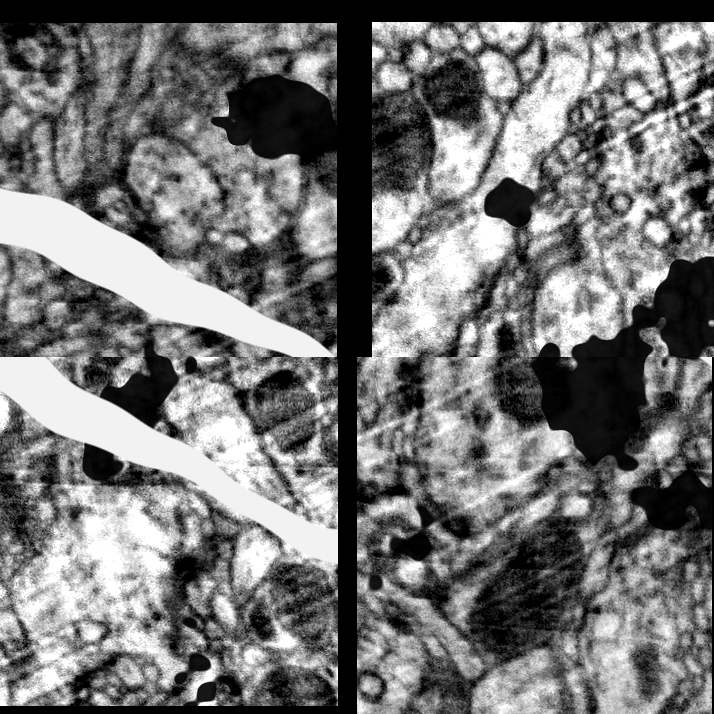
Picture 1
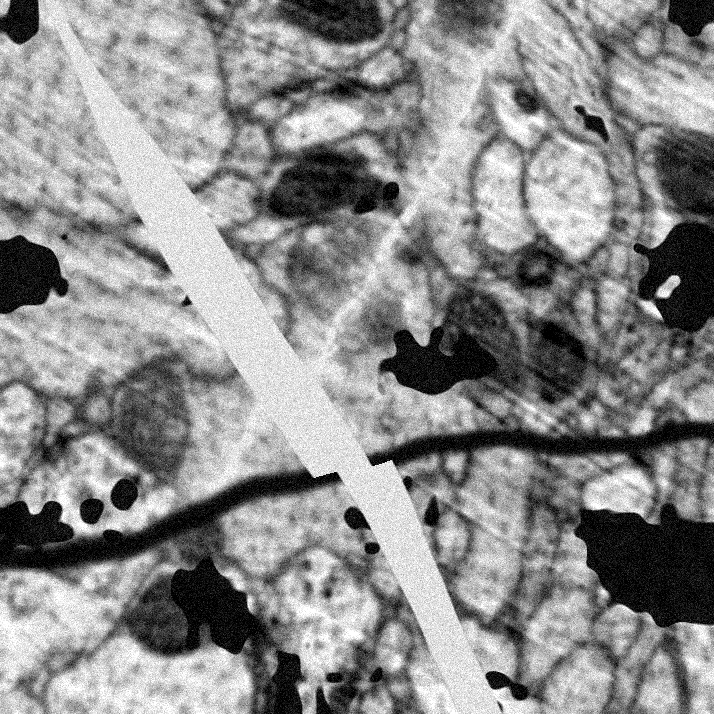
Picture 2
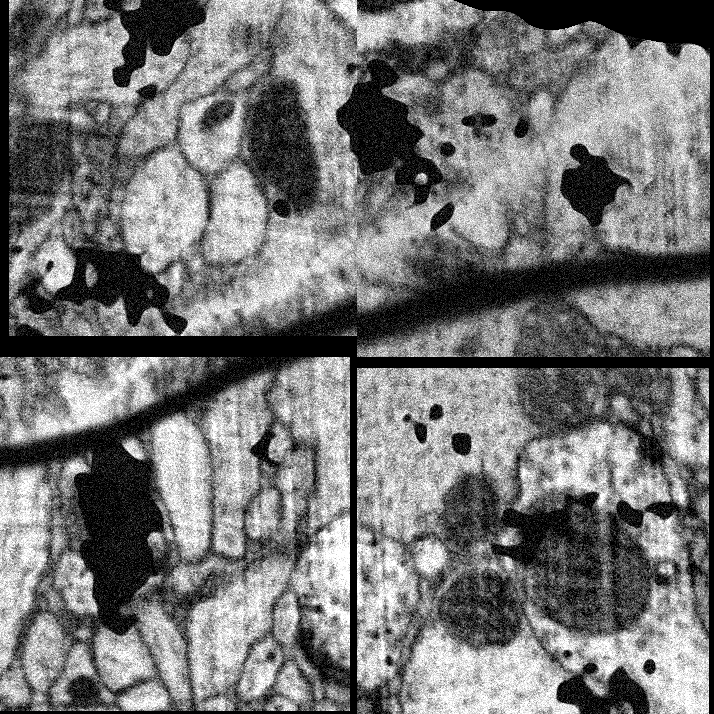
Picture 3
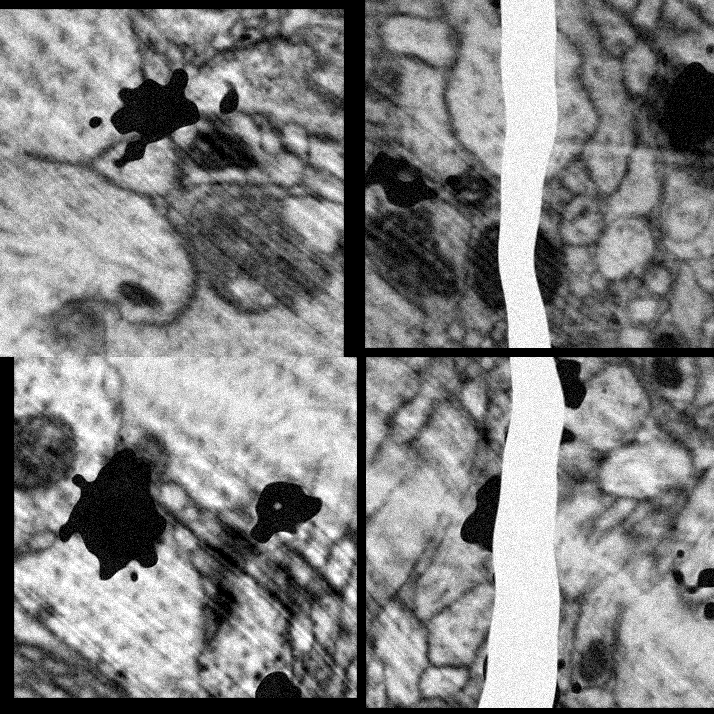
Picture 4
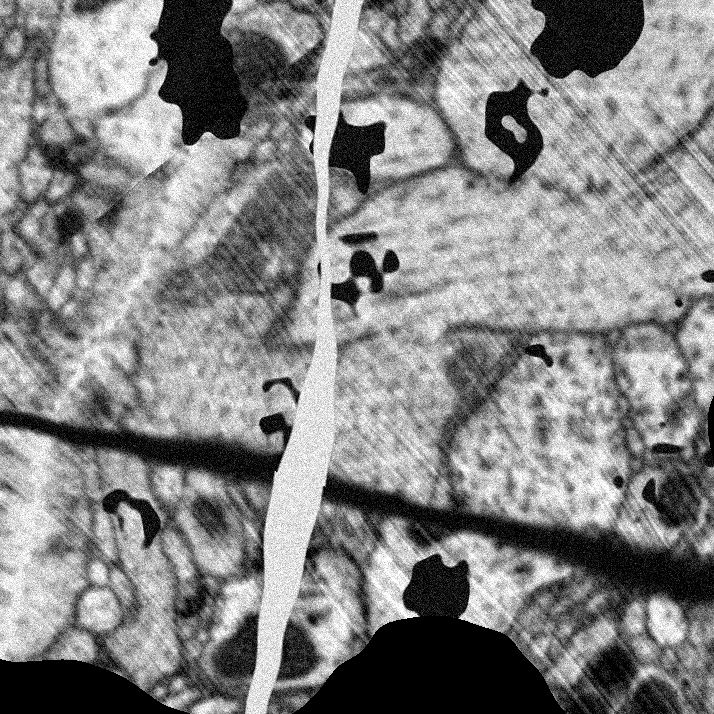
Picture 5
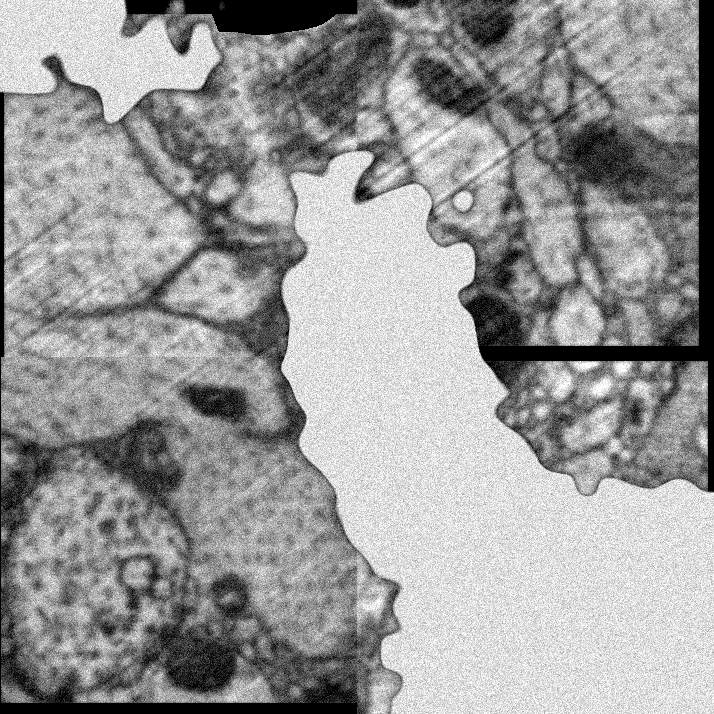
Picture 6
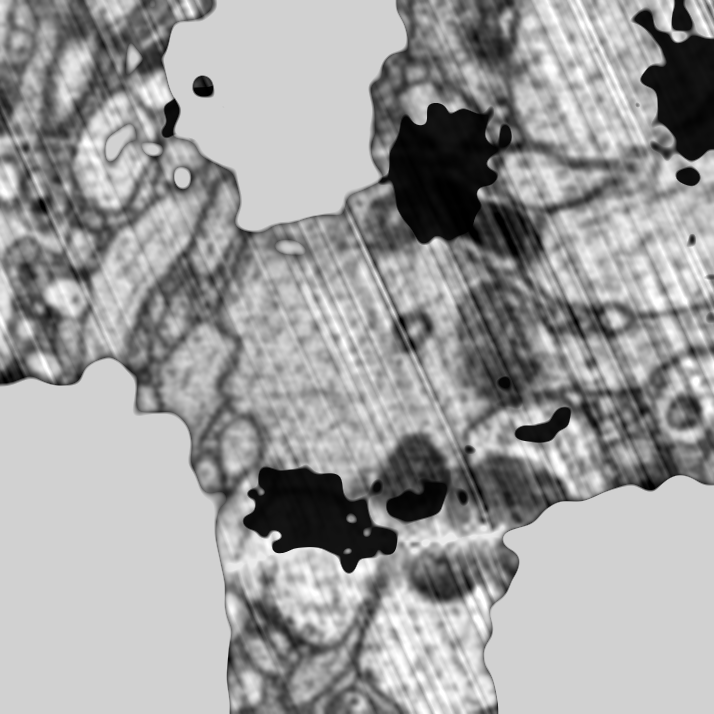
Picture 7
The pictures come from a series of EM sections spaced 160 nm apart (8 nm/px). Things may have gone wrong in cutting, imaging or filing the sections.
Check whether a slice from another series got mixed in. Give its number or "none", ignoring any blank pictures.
1

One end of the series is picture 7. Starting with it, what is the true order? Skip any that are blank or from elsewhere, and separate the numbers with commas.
7, 3, 2, 4, 6, 5

